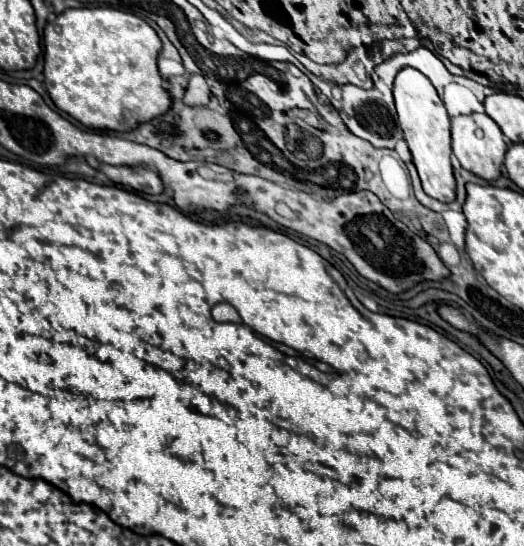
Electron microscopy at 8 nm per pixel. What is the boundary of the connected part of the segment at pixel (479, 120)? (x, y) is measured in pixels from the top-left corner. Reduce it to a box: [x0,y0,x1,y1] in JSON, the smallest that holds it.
[452,114,508,180]

